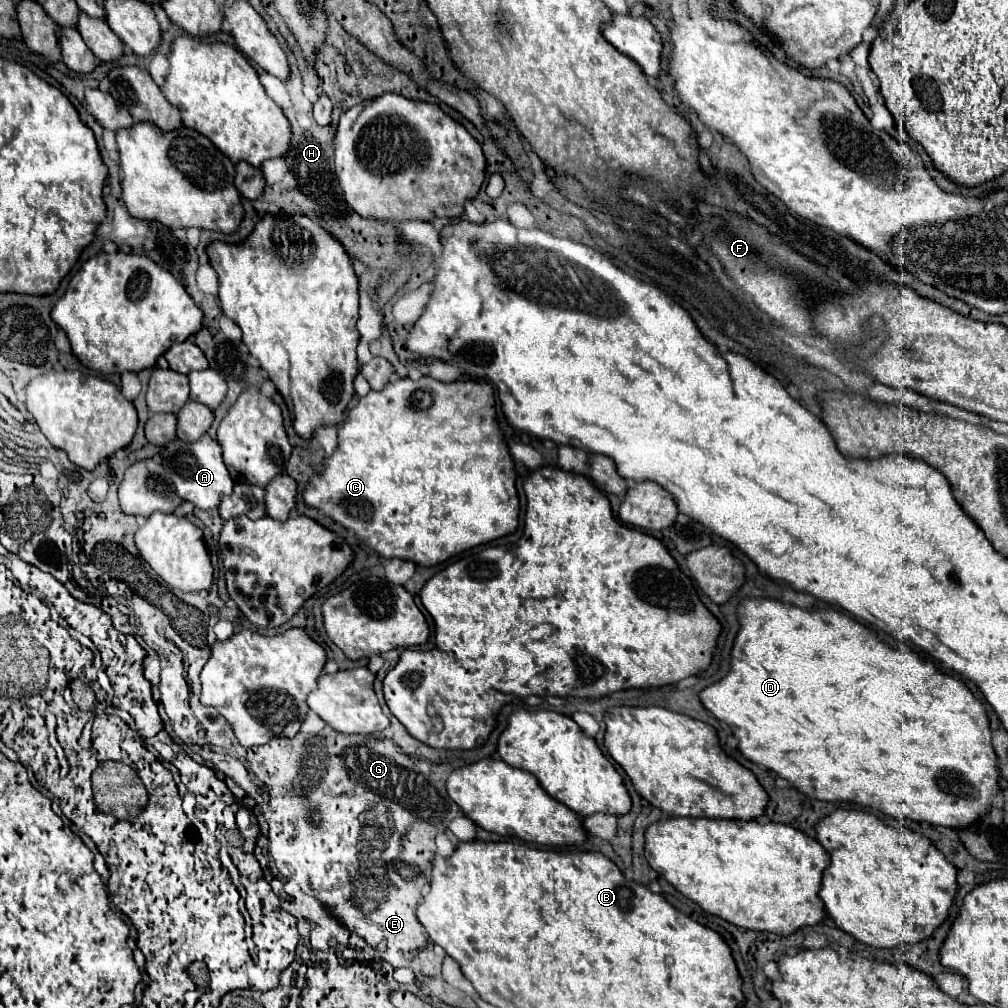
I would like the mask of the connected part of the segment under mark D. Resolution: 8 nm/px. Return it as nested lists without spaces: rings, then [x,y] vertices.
[[[747,598],[739,606],[739,624],[741,628],[731,652],[731,672],[723,680],[705,688],[701,692],[701,702],[721,722],[733,728],[733,734],[739,740],[739,750],[747,760],[769,768],[781,778],[787,778],[799,792],[809,798],[817,798],[823,802],[853,802],[889,814],[900,821],[909,818],[915,822],[927,822],[931,826],[961,830],[971,826],[977,818],[981,818],[981,814],[991,810],[991,800],[1001,788],[1001,770],[997,766],[997,756],[991,744],[991,728],[985,706],[961,680],[939,672],[931,660],[921,658],[907,646],[893,648],[885,644],[873,630],[835,610],[807,612],[771,598]]]

